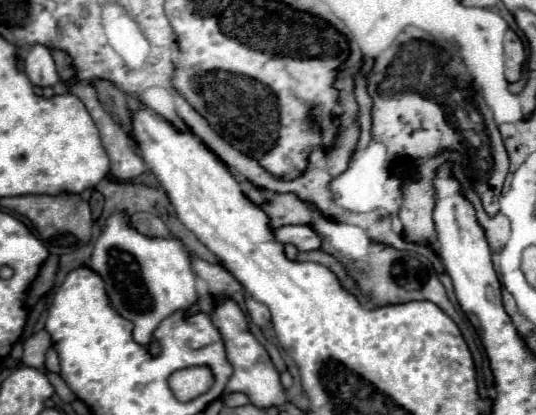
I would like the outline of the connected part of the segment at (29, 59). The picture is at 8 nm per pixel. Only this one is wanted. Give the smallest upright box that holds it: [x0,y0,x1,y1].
[25,45,59,87]

